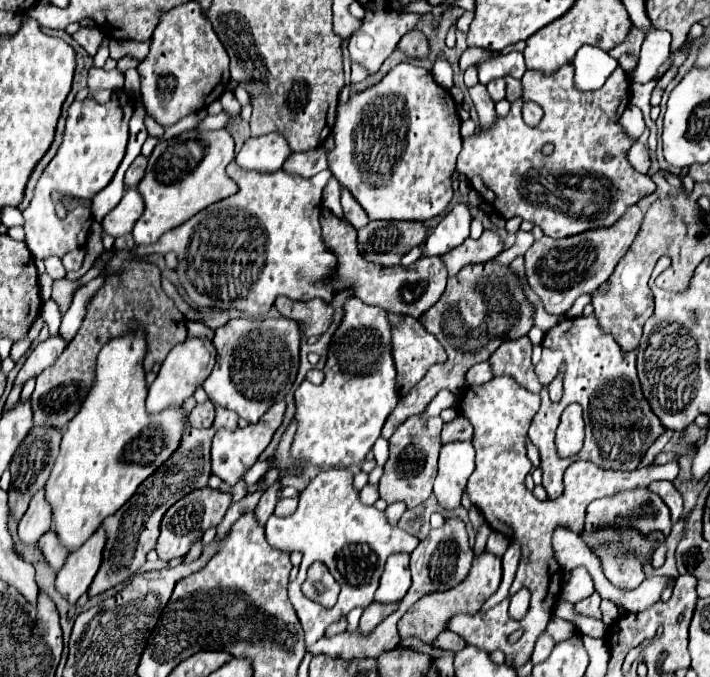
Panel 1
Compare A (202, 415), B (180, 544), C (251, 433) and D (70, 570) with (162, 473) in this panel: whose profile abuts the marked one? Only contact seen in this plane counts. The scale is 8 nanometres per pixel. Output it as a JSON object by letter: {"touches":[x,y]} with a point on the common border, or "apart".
{"A":{"touches":[204,427]},"B":{"touches":[169,507]},"C":{"touches":[211,445]},"D":{"touches":[101,556]}}

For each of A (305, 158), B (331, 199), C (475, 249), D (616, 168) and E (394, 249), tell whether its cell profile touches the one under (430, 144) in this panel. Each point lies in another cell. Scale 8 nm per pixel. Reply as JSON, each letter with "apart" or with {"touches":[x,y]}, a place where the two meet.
{"A":{"touches":[326,160]},"B":{"touches":[337,180]},"C":"apart","D":{"touches":[457,157]},"E":{"touches":[398,219]}}

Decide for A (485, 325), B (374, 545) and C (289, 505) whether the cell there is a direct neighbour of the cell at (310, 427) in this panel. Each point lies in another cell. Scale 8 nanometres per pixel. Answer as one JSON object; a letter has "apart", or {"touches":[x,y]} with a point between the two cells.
{"A":{"touches":[387,416]},"B":{"touches":[336,467]},"C":"apart"}

